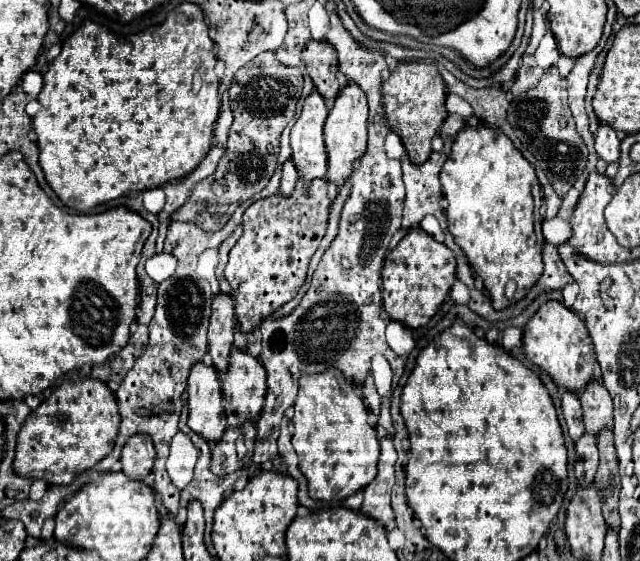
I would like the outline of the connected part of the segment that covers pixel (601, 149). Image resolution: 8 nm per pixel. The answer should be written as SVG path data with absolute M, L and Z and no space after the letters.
M604 123L596 131L596 153L606 163L618 161L618 157L620 157L620 139L618 139L618 133L612 127L604 125Z

